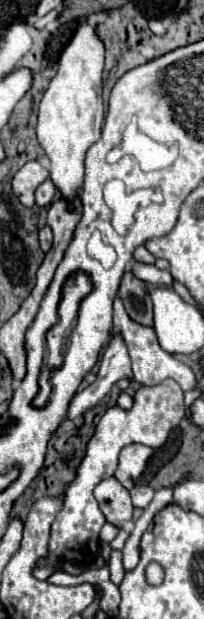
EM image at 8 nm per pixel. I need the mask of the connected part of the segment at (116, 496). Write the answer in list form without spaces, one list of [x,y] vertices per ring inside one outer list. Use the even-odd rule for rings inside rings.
[[[115,477],[103,479],[95,487],[95,499],[97,499],[99,509],[103,511],[105,519],[109,523],[115,523],[117,527],[121,527],[133,515],[133,505],[131,505],[129,491]]]

